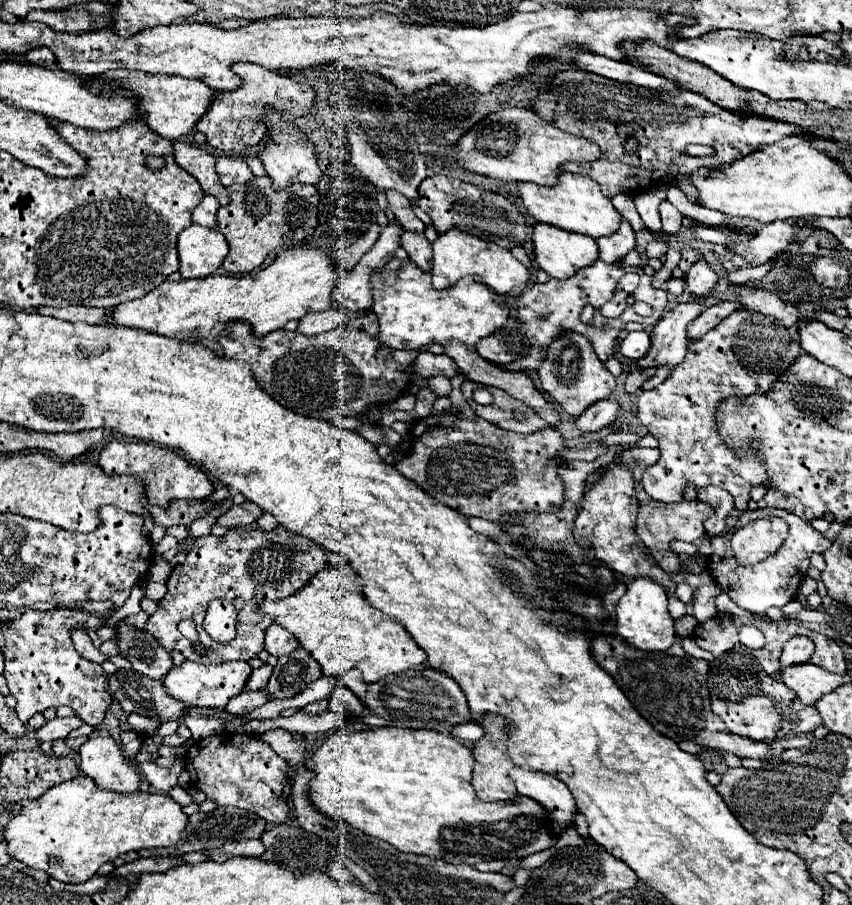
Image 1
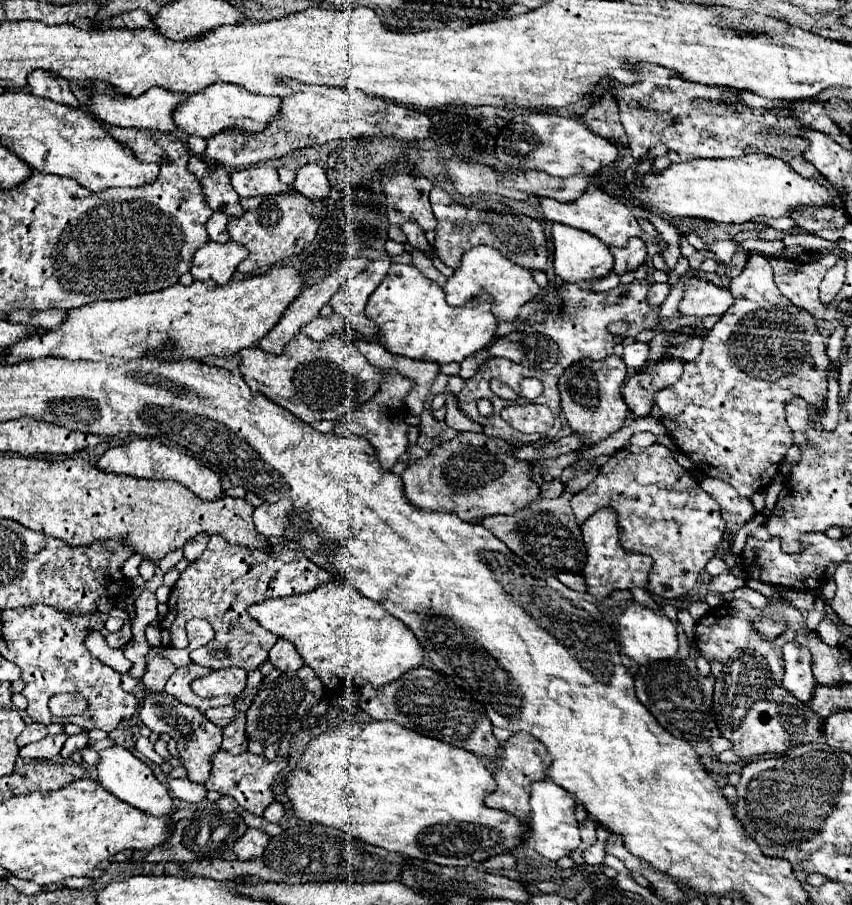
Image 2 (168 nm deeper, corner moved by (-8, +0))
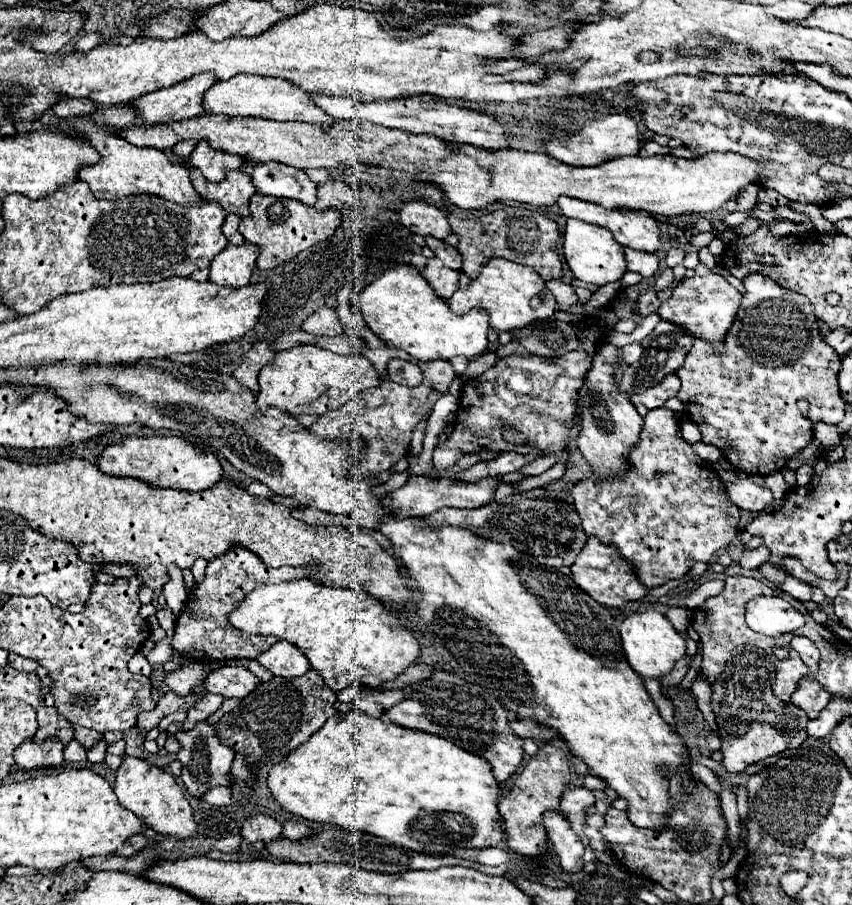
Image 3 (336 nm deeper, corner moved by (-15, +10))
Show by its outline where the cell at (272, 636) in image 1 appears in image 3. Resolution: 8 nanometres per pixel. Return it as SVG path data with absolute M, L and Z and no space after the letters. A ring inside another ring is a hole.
M277 640L257 660L275 676L283 676L283 678L303 676L309 670L307 656L287 640Z

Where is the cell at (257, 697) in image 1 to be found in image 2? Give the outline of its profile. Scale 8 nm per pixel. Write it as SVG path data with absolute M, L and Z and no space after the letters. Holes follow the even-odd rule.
M220 706L220 708L210 708L204 712L204 716L214 722L216 726L224 728L234 716L236 716L236 708L234 706Z

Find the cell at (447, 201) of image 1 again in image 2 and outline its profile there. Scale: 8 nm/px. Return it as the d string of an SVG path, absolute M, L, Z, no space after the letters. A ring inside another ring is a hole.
M434 186L430 192L430 204L436 216L436 256L452 270L460 266L464 252L472 250L474 246L486 244L500 250L500 254L504 254L508 260L526 270L546 272L548 242L544 236L544 228L538 220L532 220L528 216L514 218L492 212L480 212L476 208L464 208L460 204L446 204L446 192L442 192L438 186Z

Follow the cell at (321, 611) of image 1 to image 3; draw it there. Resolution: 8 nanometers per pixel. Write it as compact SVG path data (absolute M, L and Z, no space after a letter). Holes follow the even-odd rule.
M311 578L255 588L251 594L247 594L241 606L229 614L229 622L251 634L273 634L289 640L309 658L311 668L317 670L325 684L335 692L355 684L379 688L403 674L411 664L417 662L421 654L421 644L417 642L415 632L403 628L401 620L381 600L369 596L365 590L355 592L351 588L325 586Z

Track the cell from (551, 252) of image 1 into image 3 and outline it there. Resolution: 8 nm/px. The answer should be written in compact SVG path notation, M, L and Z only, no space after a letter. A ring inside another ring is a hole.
M567 220L565 226L565 260L573 272L575 278L589 282L589 284L609 284L619 280L625 274L625 256L623 256L623 246L615 242L613 234L607 232L605 228L599 228L589 222L579 222L579 220Z

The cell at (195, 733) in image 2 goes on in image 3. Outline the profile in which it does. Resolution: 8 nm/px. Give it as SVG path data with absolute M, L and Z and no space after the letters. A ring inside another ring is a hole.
M201 720L191 730L177 732L177 740L181 744L181 750L177 752L177 760L183 764L181 780L189 794L199 798L203 792L207 792L211 786L231 786L231 762L235 752L221 742L221 738L215 734L215 724Z

